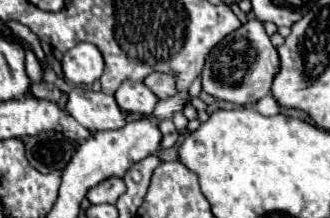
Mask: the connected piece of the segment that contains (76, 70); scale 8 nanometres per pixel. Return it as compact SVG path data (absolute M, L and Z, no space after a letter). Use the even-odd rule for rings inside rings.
M79 42L75 48L71 48L63 56L61 64L65 78L73 84L91 86L103 74L103 56L99 48L87 42Z

